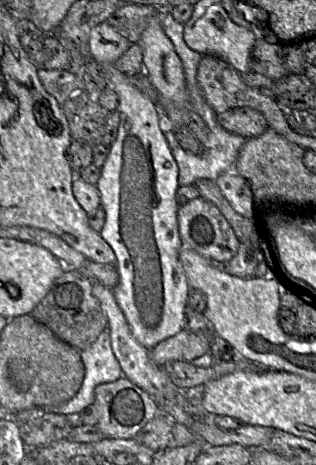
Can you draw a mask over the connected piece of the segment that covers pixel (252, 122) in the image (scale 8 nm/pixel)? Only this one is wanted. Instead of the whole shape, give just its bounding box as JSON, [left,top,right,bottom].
[217,107,269,139]

